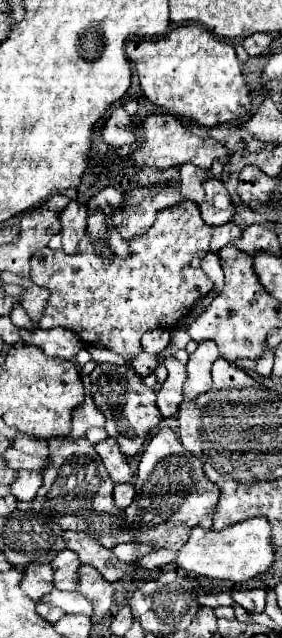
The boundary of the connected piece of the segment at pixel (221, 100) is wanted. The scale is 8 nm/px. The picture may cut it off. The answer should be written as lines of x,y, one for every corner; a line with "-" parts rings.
202,25
176,27
156,41
128,41
126,55
138,71
140,85
148,101
162,107
166,113
196,121
202,127
214,127
214,125
228,123
234,119
246,119
252,111
250,89
244,83
242,67
240,67
234,47
220,41
216,35
208,33
208,29
204,29

